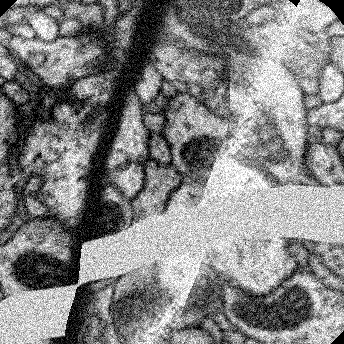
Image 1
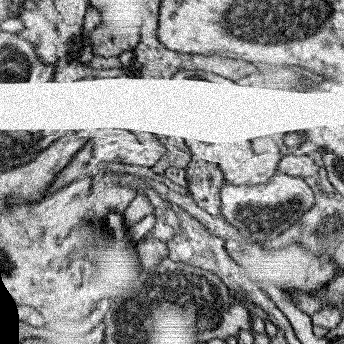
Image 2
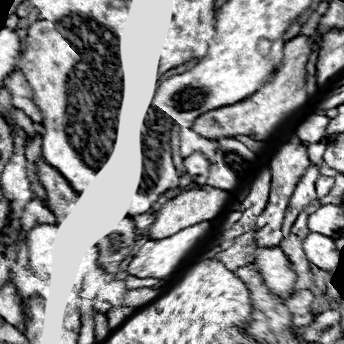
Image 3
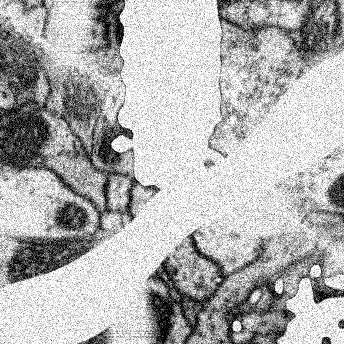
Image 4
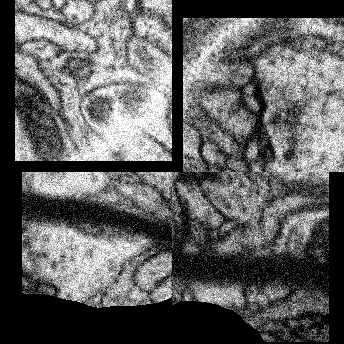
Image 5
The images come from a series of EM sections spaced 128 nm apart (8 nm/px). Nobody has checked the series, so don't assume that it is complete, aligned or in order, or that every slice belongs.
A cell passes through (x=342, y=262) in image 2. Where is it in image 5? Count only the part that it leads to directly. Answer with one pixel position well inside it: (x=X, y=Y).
(x=42, y=51)

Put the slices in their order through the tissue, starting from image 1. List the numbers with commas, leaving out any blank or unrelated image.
1, 4, 3, 5, 2

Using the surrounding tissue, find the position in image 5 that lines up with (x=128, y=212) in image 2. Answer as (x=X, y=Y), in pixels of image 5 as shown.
(x=269, y=134)

